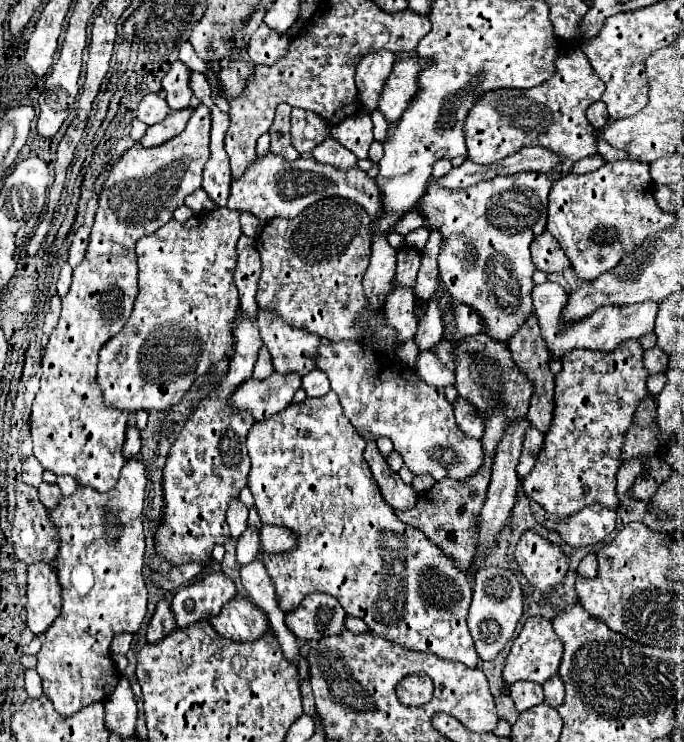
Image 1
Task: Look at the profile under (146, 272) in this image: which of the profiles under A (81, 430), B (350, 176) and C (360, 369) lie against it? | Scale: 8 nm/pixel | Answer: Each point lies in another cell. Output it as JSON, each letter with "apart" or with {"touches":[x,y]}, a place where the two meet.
{"A":{"touches":[125,322]},"B":{"touches":[233,209]},"C":"apart"}

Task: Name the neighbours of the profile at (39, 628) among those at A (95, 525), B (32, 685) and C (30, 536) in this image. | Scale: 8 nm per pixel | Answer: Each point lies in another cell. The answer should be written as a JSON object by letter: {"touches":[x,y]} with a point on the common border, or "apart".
{"A":{"touches":[61,599]},"B":"apart","C":{"touches":[40,561]}}

